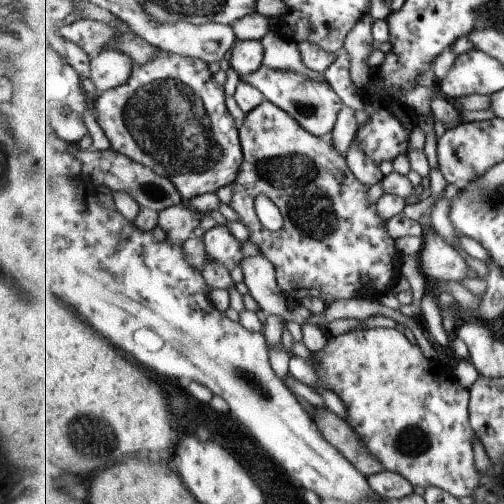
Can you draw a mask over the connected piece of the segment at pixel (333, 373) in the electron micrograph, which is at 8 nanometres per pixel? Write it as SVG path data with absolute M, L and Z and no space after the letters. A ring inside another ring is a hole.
M372 328L372 329L356 329L339 335L338 337L329 337L325 350L313 352L311 358L311 366L317 370L317 376L327 384L327 389L331 389L341 397L343 404L347 406L347 422L349 426L355 430L359 440L363 442L363 446L383 464L385 471L393 471L402 474L413 484L413 486L422 486L423 488L437 487L446 490L449 494L456 496L458 499L465 499L473 496L479 490L479 484L482 483L480 472L475 468L475 460L473 460L473 438L478 439L478 434L474 432L470 420L470 389L465 388L459 380L452 368L438 365L433 359L425 357L421 352L421 348L417 344L409 342L409 338L405 334L396 329Z

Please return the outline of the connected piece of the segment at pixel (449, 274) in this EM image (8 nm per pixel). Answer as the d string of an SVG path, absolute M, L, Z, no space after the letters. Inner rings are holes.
M429 224L424 232L424 248L419 257L421 272L429 282L454 280L462 284L467 278L469 266L463 254L447 244L433 224Z

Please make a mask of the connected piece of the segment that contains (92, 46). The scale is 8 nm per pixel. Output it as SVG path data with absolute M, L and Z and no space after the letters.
M82 20L70 25L65 24L58 32L67 40L82 46L90 60L93 60L105 49L105 45L113 40L113 36L119 34L115 28L93 20Z

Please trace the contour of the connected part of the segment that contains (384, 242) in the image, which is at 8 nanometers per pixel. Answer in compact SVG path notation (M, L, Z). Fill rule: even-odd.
M269 100L245 116L239 132L246 159L239 172L239 180L235 180L230 206L240 221L251 230L250 241L258 245L261 253L275 265L279 286L287 297L298 302L307 296L316 296L327 306L356 297L373 300L385 294L387 286L400 276L403 258L376 203L369 200L369 186L363 186L363 182L357 180L349 168L346 156L337 152L331 137L311 134L298 120ZM261 194L271 198L283 210L285 226L281 230L271 231L259 220L255 198ZM365 280L371 280L369 286L377 295L369 297L365 292Z

